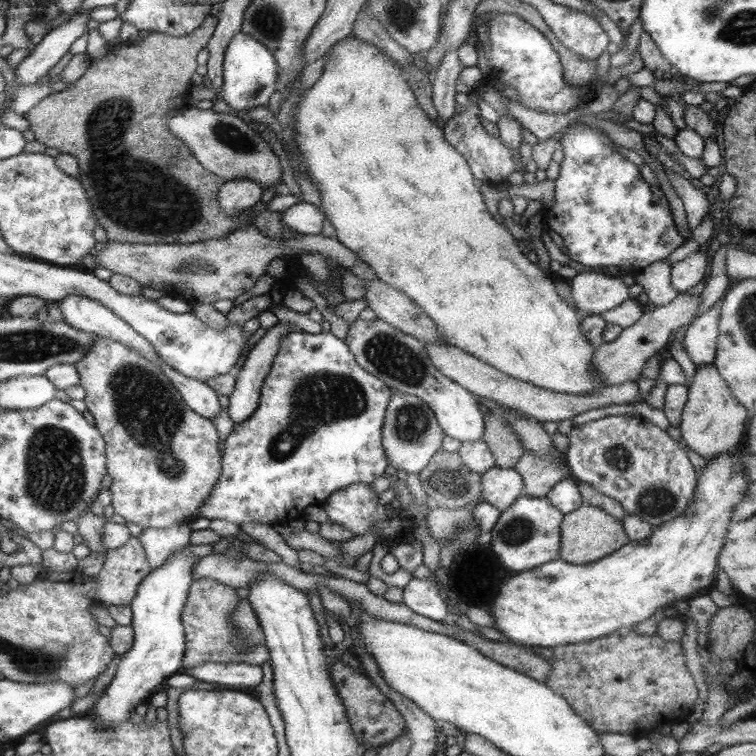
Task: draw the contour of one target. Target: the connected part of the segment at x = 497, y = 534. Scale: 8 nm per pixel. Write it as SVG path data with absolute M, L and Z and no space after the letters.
M521 495L508 510L500 514L486 539L491 542L493 555L501 560L500 564L505 568L513 572L536 569L537 566L559 558L560 525L563 518L564 515L548 499Z

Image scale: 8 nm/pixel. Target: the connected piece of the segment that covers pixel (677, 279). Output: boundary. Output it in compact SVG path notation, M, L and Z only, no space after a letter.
M693 251L682 260L672 264L670 270L671 287L679 293L685 293L702 280L707 272L707 258L700 251Z

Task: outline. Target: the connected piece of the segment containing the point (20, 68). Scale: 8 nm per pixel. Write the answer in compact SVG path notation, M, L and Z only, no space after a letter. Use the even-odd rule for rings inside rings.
M85 11L59 24L57 29L48 29L47 35L14 68L16 84L30 86L39 83L47 71L69 51L72 43L87 32L88 20L90 14Z

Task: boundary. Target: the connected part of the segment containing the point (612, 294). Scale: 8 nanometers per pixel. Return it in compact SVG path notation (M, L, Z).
M577 273L567 284L579 314L597 315L628 300L629 280L604 273Z

